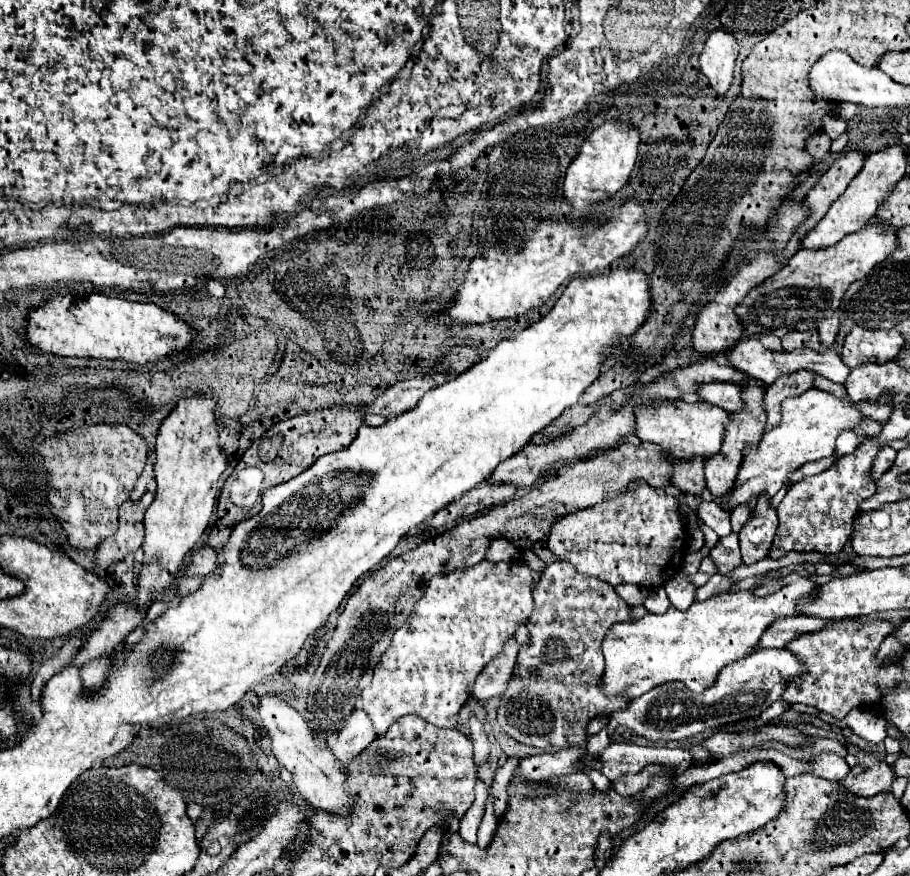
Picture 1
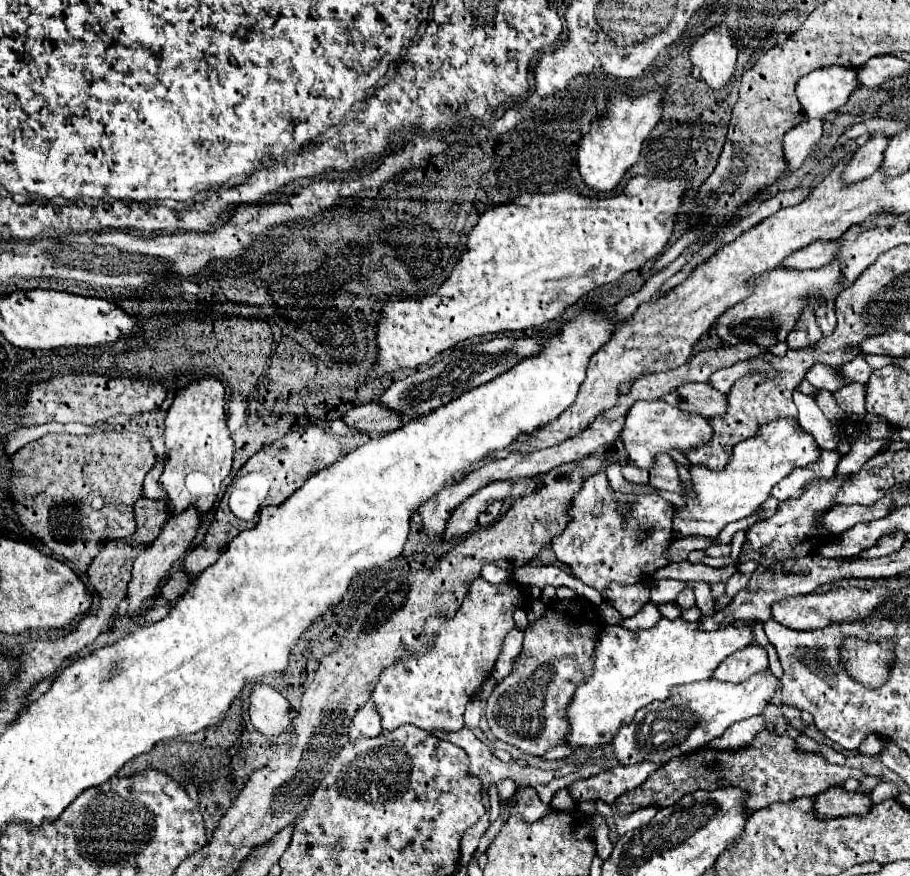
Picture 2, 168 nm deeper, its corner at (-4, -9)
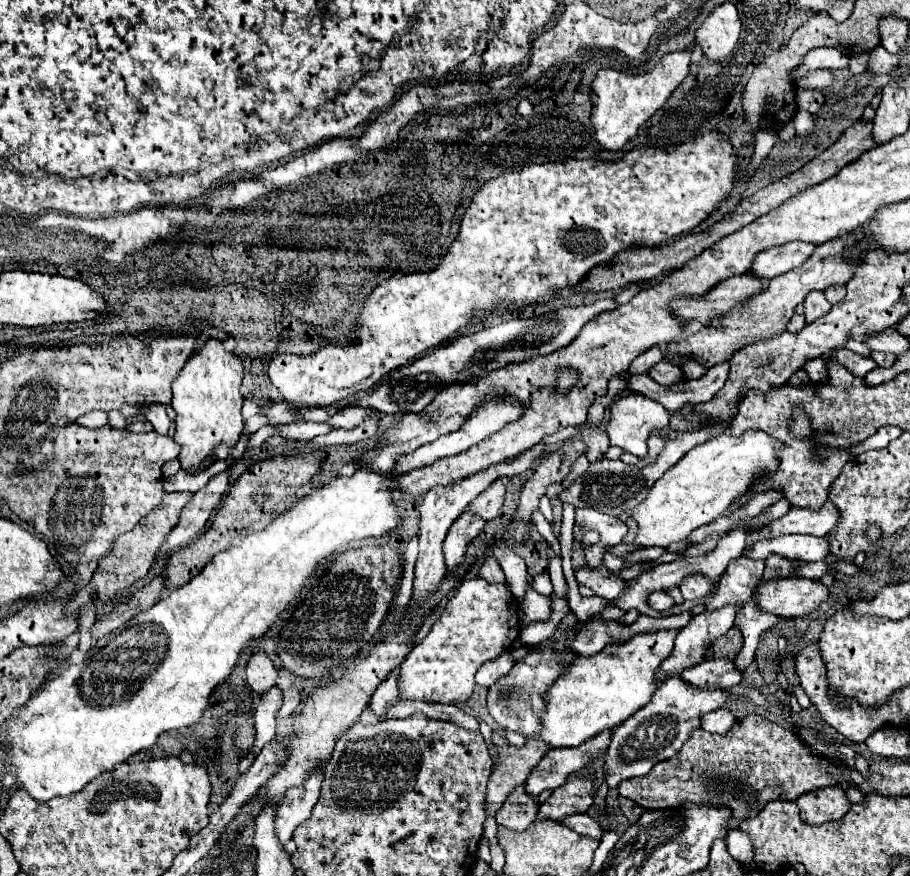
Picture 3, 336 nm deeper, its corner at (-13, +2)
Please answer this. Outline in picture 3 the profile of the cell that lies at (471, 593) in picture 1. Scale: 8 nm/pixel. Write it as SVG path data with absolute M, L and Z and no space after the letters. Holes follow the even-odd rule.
M480 576L464 580L430 634L402 662L402 672L398 674L400 700L468 702L474 692L476 670L484 662L502 656L518 632L518 600L506 584L490 584Z

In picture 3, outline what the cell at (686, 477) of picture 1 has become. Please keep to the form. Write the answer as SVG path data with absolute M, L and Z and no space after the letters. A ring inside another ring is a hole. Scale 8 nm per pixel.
M652 436L650 438L650 452L648 452L646 458L642 458L642 464L652 464L660 456L660 452L664 450L664 446L666 446L666 438Z

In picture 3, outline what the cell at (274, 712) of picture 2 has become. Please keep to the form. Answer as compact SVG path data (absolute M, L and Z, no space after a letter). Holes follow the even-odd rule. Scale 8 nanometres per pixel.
M256 652L256 654L252 654L252 658L246 664L246 676L248 676L250 688L256 694L264 694L272 686L276 686L278 670L264 652Z

